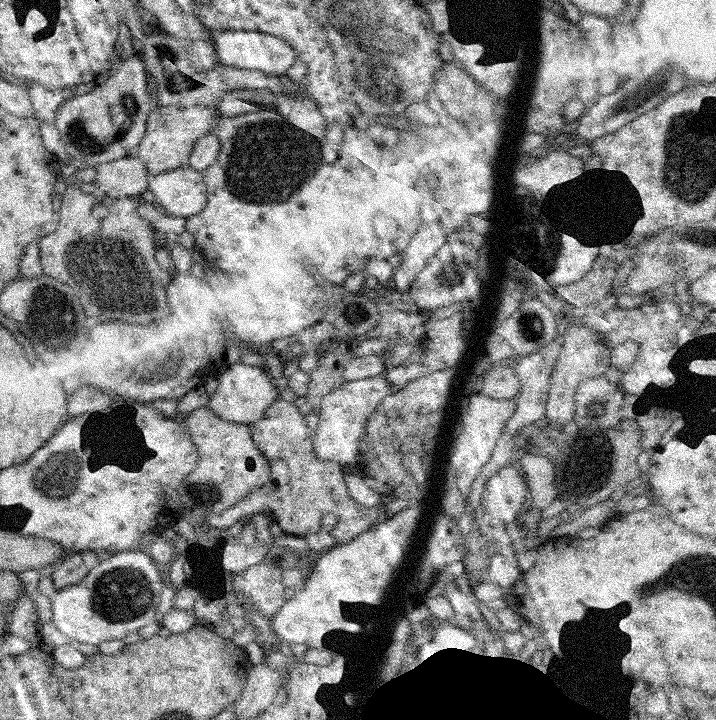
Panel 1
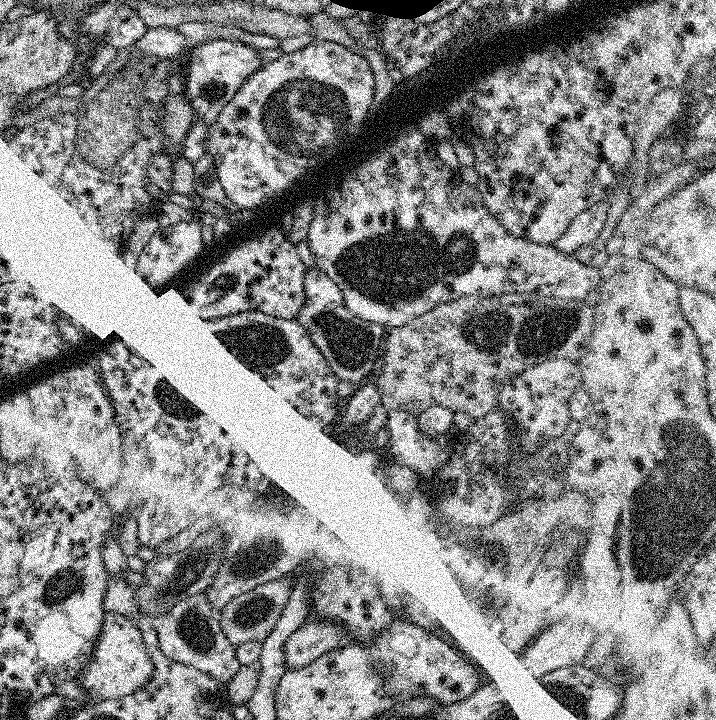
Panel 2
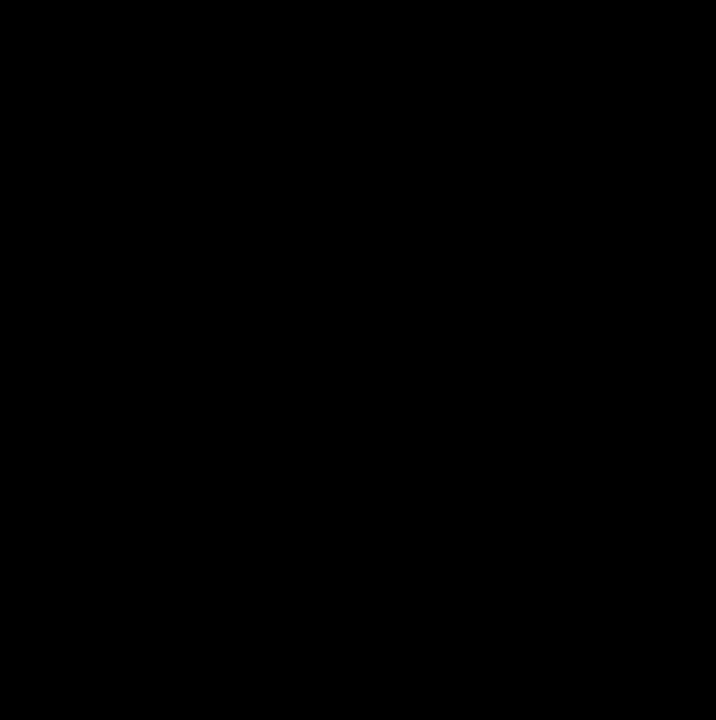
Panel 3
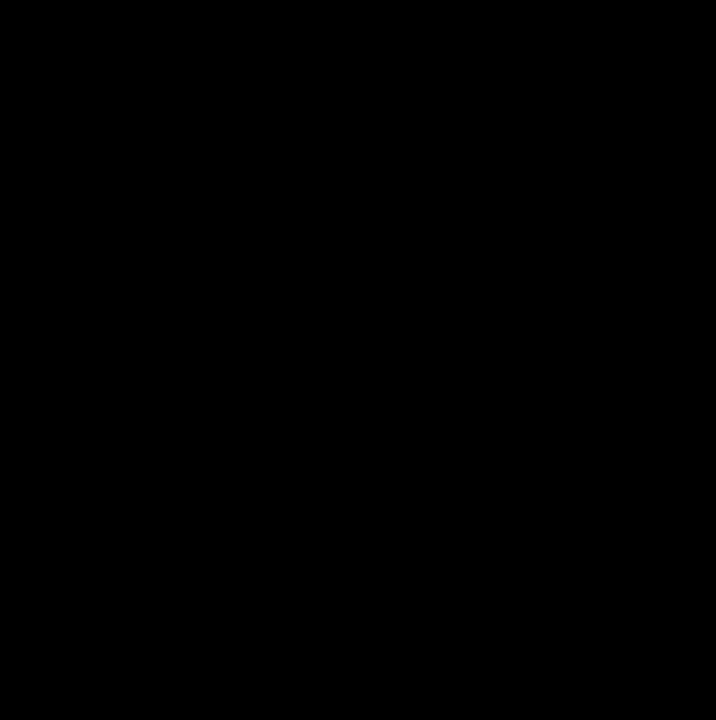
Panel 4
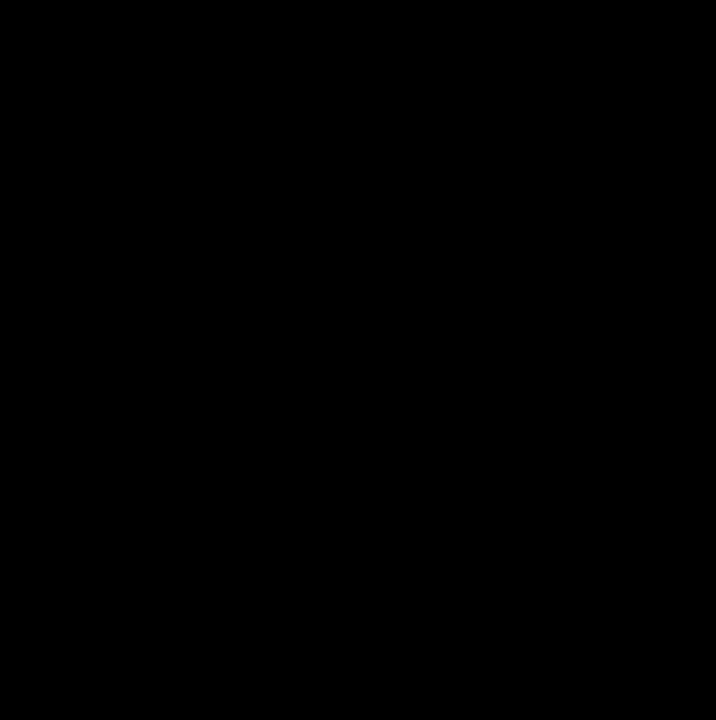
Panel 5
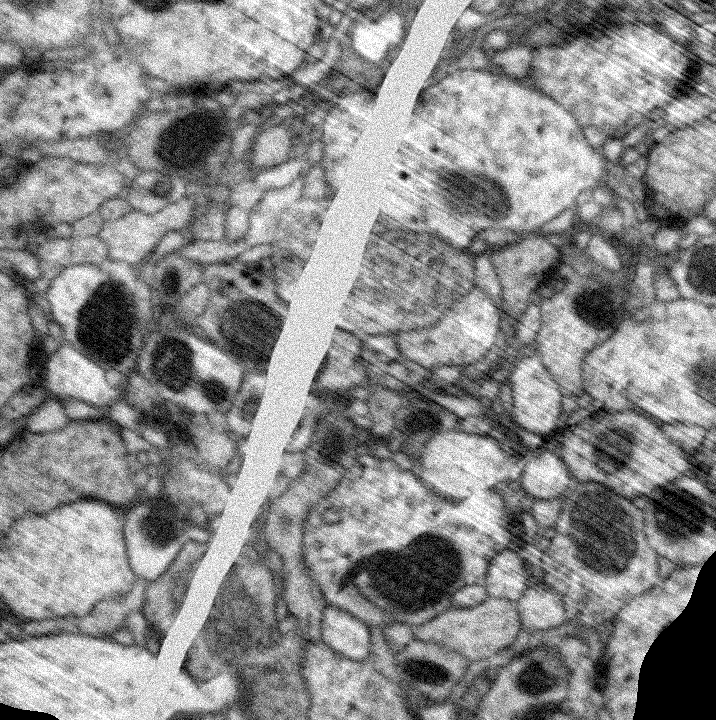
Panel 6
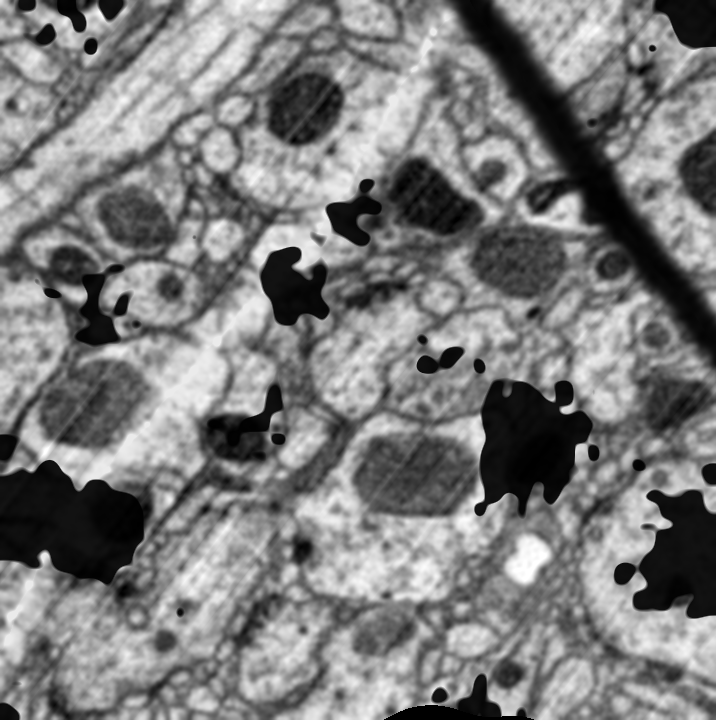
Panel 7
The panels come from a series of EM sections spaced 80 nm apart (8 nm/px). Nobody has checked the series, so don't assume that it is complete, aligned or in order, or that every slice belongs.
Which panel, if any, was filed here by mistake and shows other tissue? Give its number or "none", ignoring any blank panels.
2

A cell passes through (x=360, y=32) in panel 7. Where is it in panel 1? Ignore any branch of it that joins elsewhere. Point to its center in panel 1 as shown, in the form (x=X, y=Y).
(x=252, y=50)

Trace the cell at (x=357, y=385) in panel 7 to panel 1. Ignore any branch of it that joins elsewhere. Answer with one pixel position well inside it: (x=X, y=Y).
(x=343, y=415)

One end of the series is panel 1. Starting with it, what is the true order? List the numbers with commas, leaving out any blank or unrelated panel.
1, 6, 7

